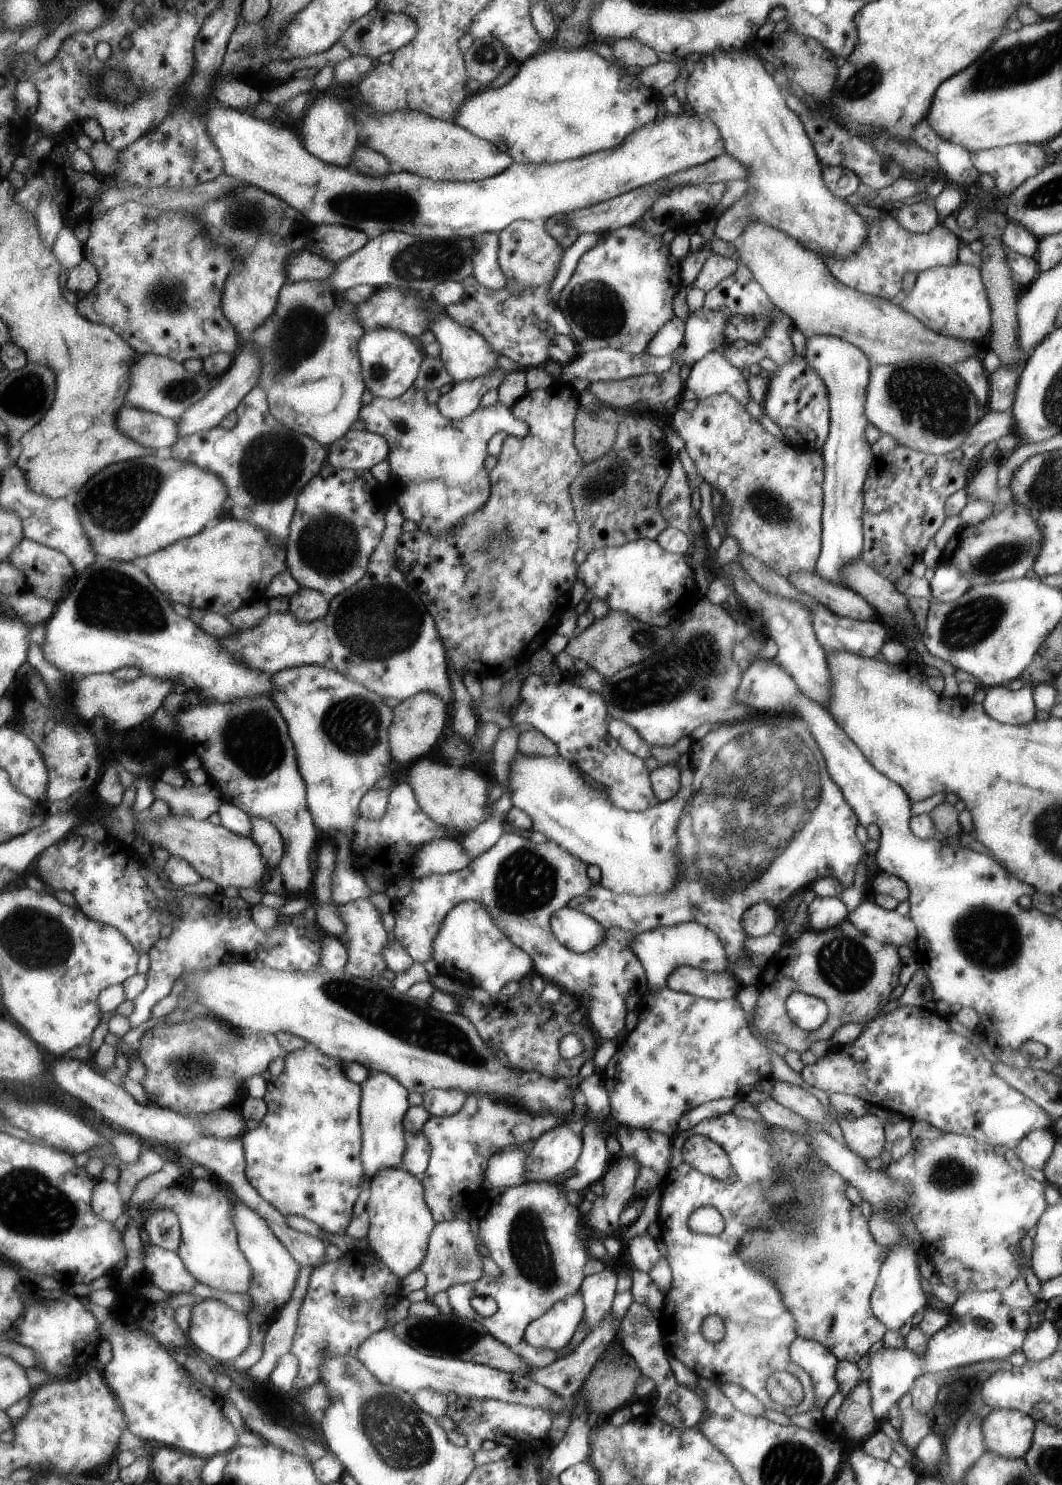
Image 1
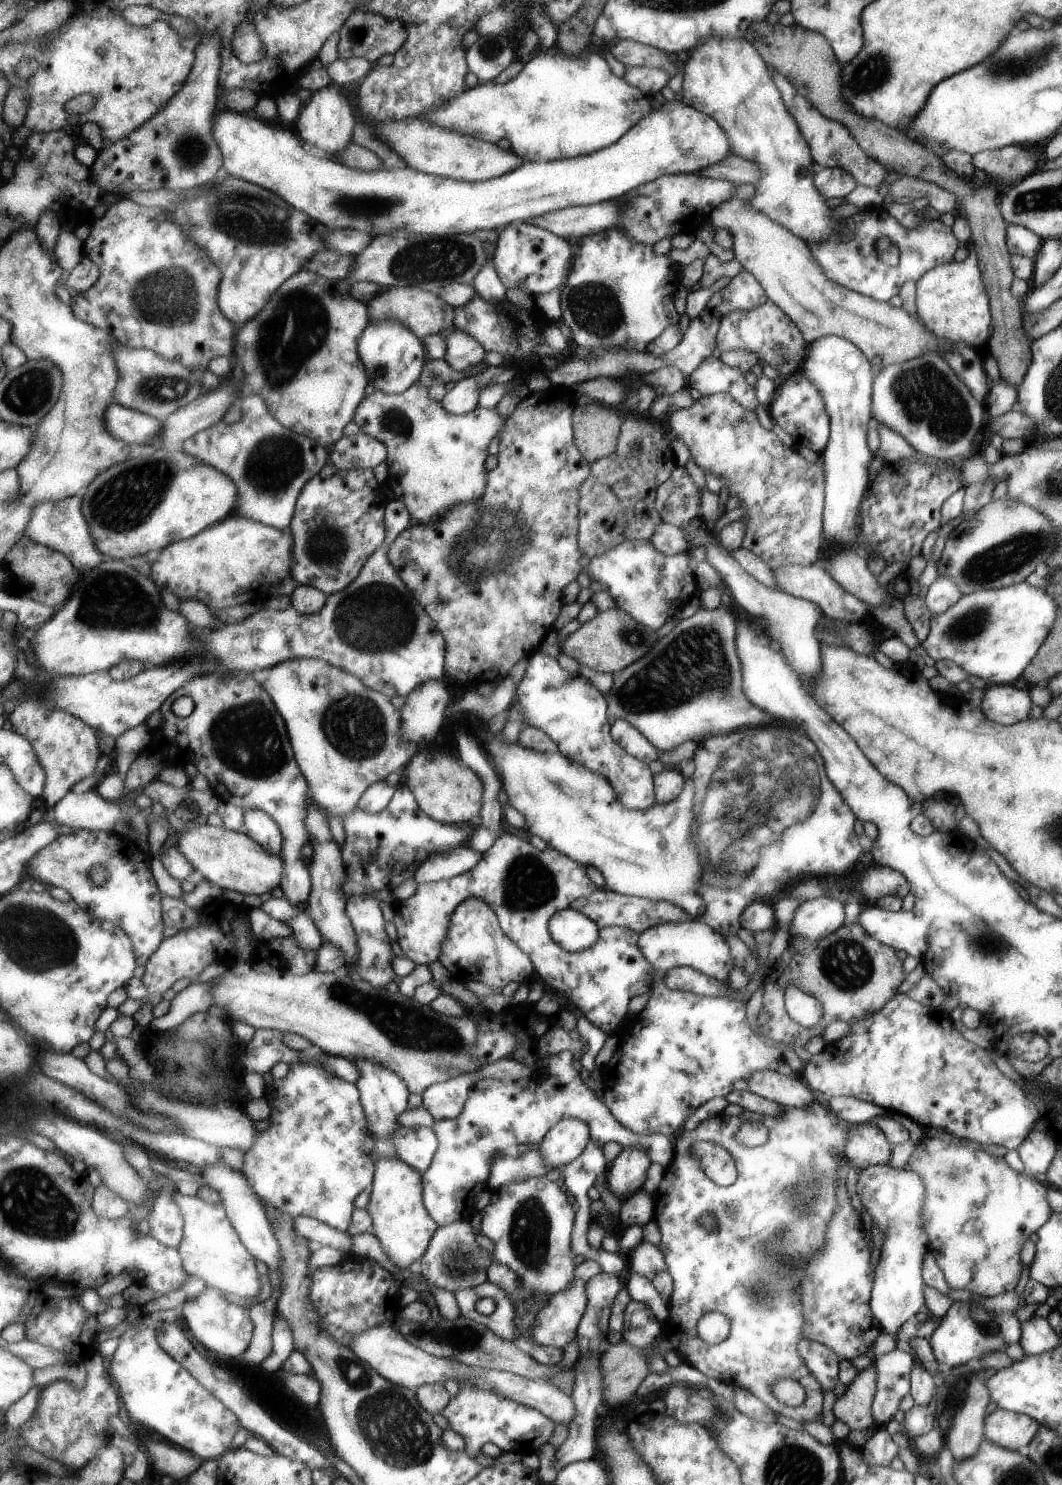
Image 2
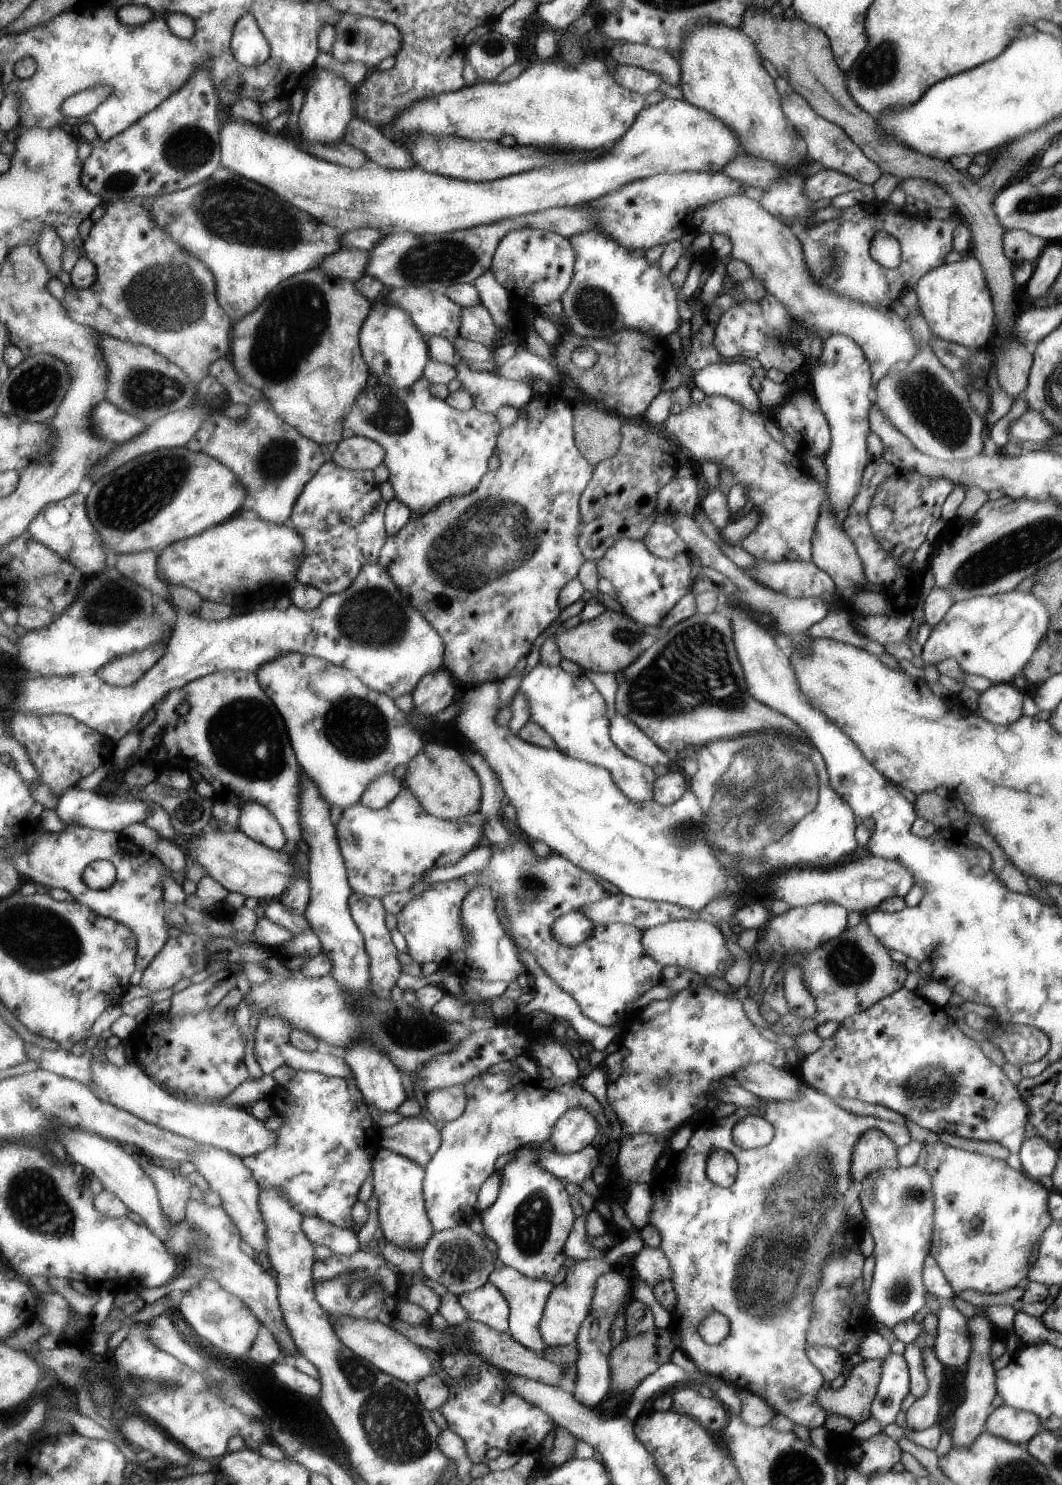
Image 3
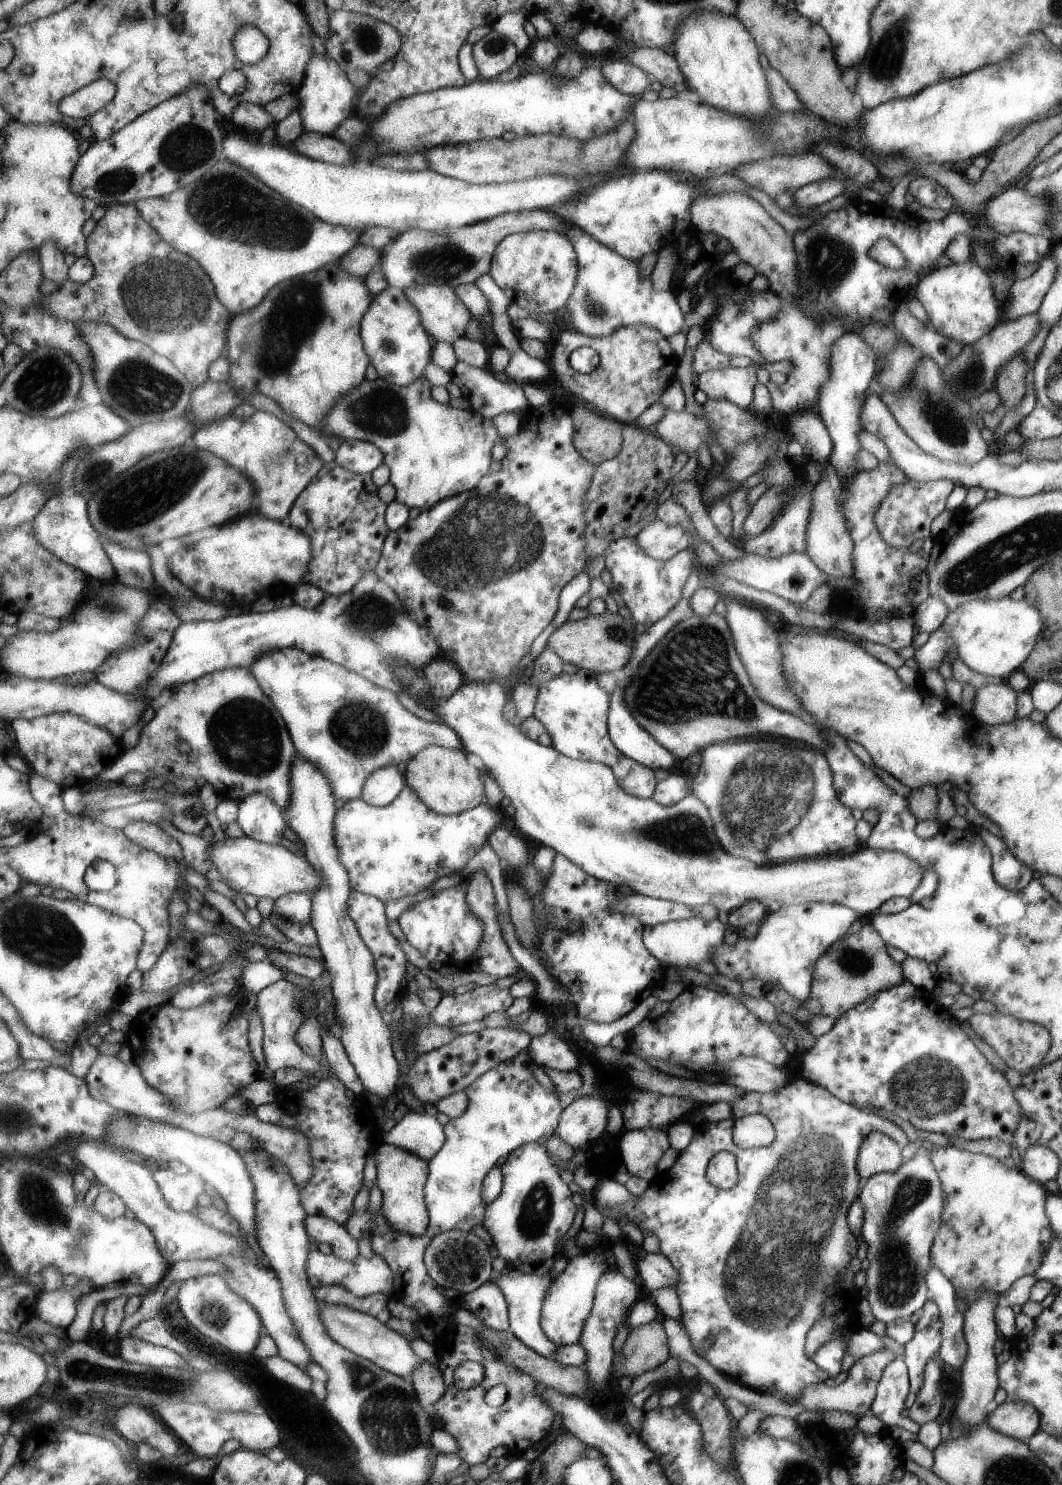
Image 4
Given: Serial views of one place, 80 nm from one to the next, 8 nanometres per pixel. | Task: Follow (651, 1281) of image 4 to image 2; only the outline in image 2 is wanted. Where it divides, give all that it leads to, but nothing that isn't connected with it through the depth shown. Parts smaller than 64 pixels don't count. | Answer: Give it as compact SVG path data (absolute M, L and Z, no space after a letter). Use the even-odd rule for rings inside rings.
M643 1241L628 1257L631 1271L653 1280L661 1271L668 1270L666 1254L660 1245Z

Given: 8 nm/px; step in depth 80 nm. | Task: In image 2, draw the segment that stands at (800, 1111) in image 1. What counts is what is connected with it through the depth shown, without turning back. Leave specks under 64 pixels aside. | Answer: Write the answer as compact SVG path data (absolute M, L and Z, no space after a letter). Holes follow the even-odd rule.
M754 1070L746 1078L747 1090L785 1107L806 1107L813 1101L811 1090L799 1077L788 1077L772 1070Z

